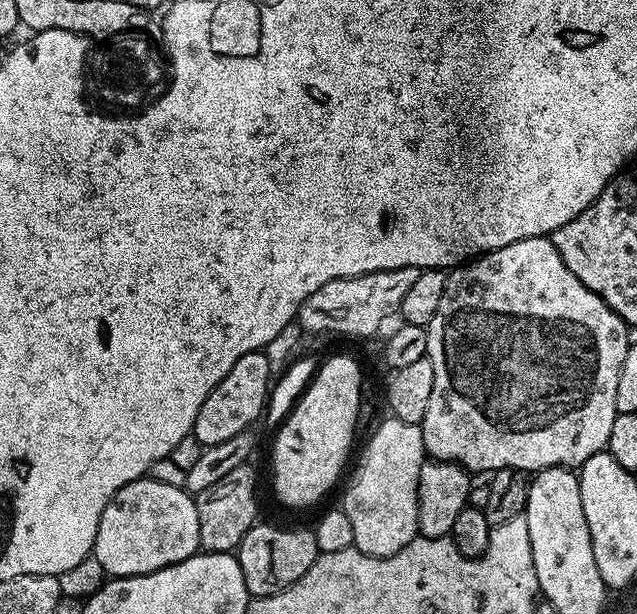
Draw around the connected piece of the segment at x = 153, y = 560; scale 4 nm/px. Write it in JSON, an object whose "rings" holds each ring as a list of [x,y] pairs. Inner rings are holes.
{"rings":[[[151,477],[135,479],[122,489],[118,489],[106,505],[106,509],[102,509],[102,517],[98,521],[94,554],[96,560],[101,563],[105,576],[119,577],[154,573],[163,567],[180,563],[200,550],[196,501],[183,487],[166,485],[163,481]]]}

